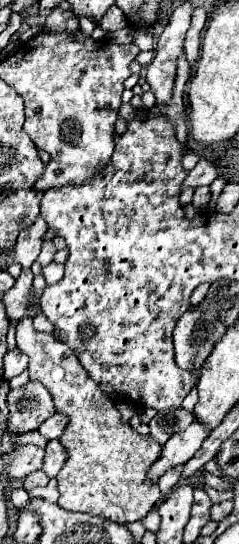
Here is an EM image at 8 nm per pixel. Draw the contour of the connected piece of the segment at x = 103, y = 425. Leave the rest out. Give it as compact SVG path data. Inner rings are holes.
M31 288L27 316L17 324L17 348L29 356L27 370L31 380L43 382L53 396L57 412L69 416L69 426L61 436L69 458L57 476L61 492L57 504L65 510L97 514L123 526L137 522L161 500L159 486L145 482L149 466L159 458L161 444L155 444L153 436L141 436L127 422L121 422L115 402L87 376L67 344L33 328L33 318L39 310L39 300Z

